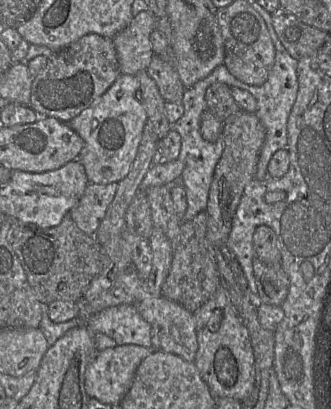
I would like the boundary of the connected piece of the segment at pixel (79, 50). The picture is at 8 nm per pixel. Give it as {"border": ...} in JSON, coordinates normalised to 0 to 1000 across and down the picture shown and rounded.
{"border":[[[272,81],[154,127],[139,164],[100,191],[88,259],[121,286],[208,298],[287,254],[366,181],[341,95]]]}

